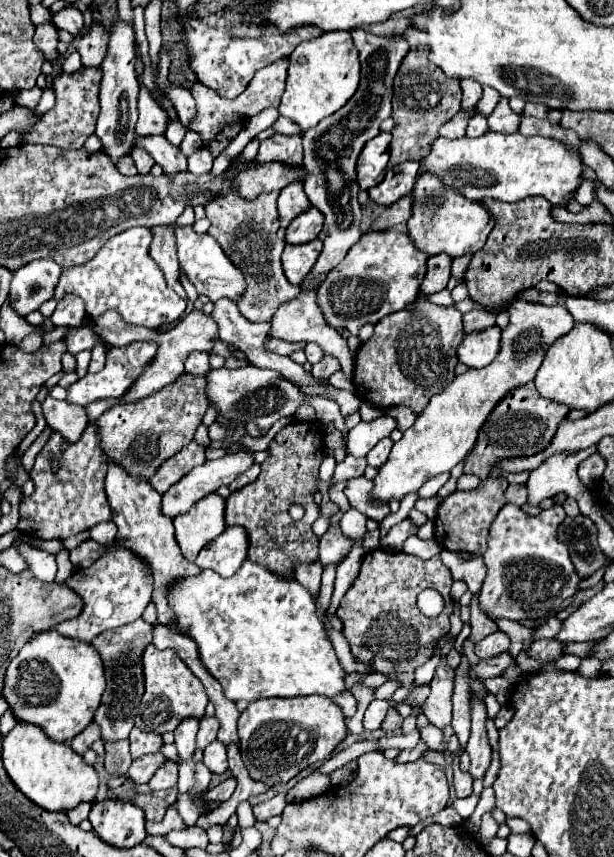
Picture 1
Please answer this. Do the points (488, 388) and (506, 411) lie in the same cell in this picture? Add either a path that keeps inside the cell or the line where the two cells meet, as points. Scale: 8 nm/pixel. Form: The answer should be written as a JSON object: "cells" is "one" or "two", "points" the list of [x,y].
{"cells":"two","points":[[482,425],[487,421],[490,413],[500,404],[500,401],[508,396],[508,393],[522,386]]}

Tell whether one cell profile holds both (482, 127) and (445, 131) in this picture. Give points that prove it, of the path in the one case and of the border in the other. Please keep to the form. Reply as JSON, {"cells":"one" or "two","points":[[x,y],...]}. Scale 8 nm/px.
{"cells":"two","points":[[466,136],[468,121],[477,112]]}

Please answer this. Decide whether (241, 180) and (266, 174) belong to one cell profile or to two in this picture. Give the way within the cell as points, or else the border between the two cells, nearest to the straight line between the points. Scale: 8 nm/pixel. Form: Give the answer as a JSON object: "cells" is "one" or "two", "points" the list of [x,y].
{"cells":"one","points":[[253,175]]}

